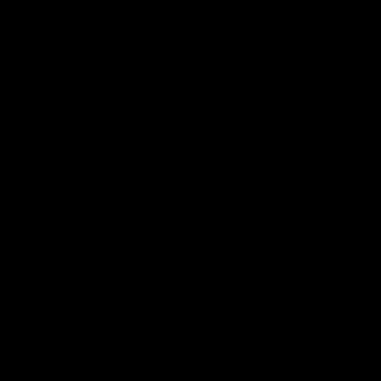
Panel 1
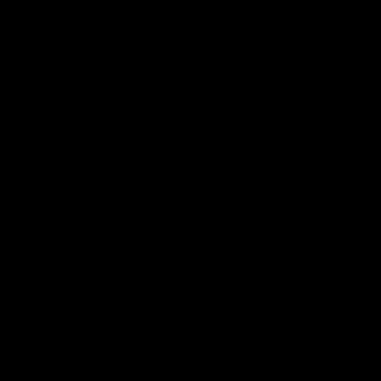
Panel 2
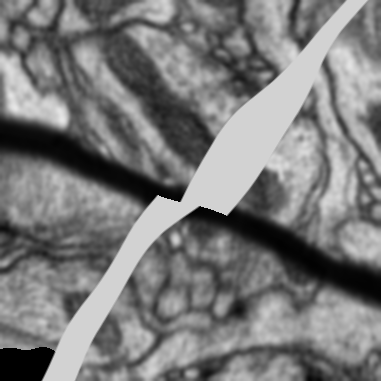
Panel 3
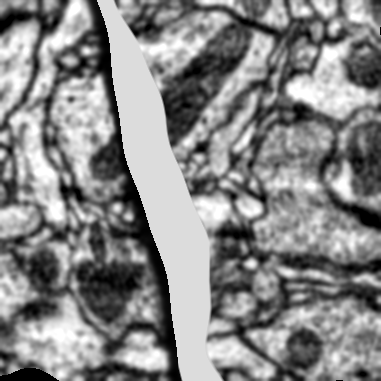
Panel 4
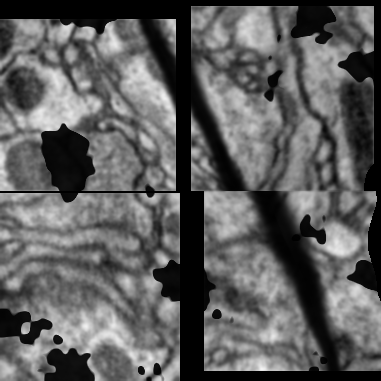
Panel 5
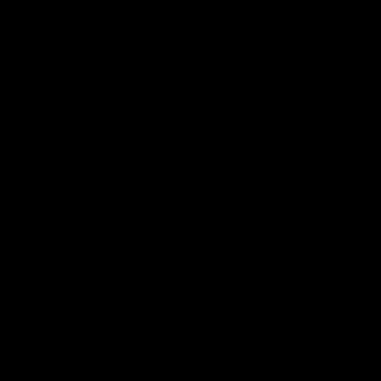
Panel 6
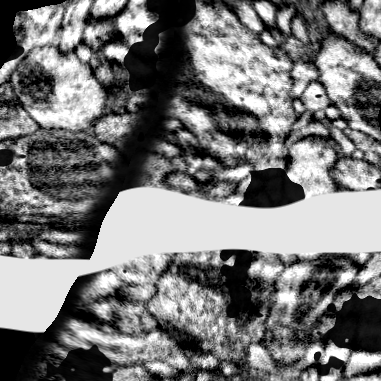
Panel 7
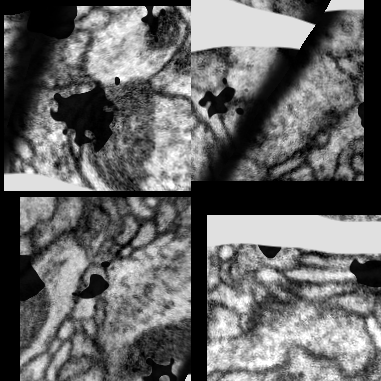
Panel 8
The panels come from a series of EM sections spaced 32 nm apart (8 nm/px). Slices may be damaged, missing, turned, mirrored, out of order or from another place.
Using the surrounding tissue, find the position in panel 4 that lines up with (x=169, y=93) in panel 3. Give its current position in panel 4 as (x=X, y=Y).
(x=191, y=71)

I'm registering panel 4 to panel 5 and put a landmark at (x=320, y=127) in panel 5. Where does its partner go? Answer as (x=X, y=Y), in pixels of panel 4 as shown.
(x=10, y=120)

